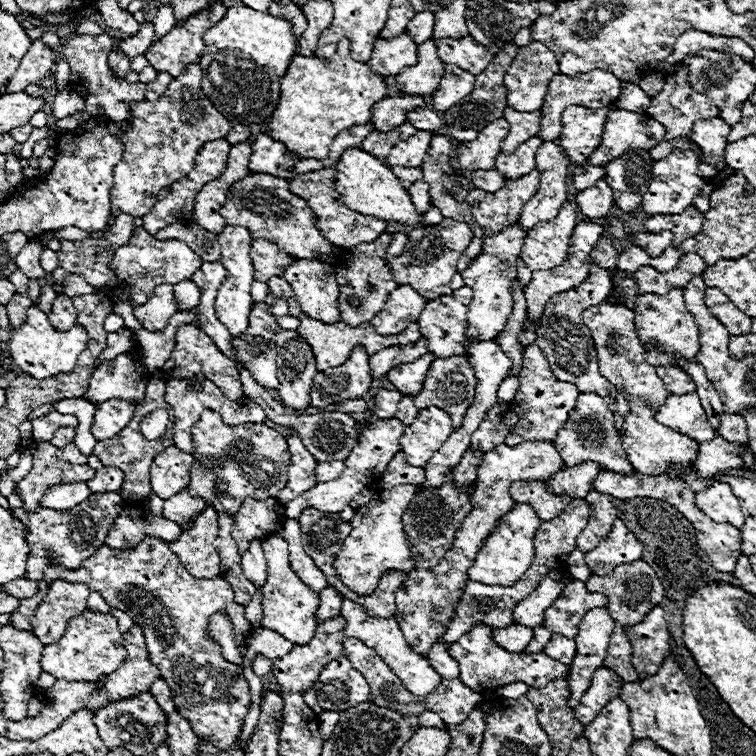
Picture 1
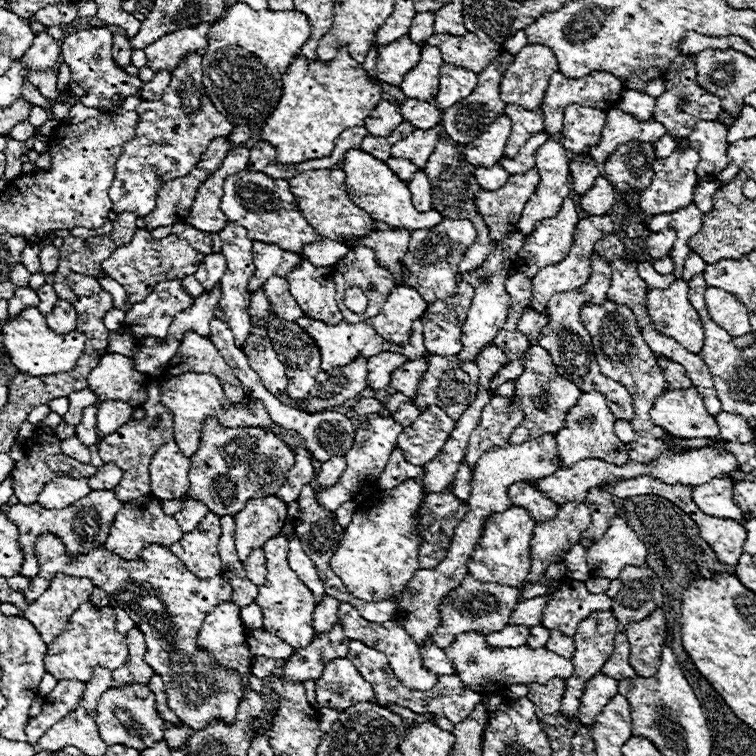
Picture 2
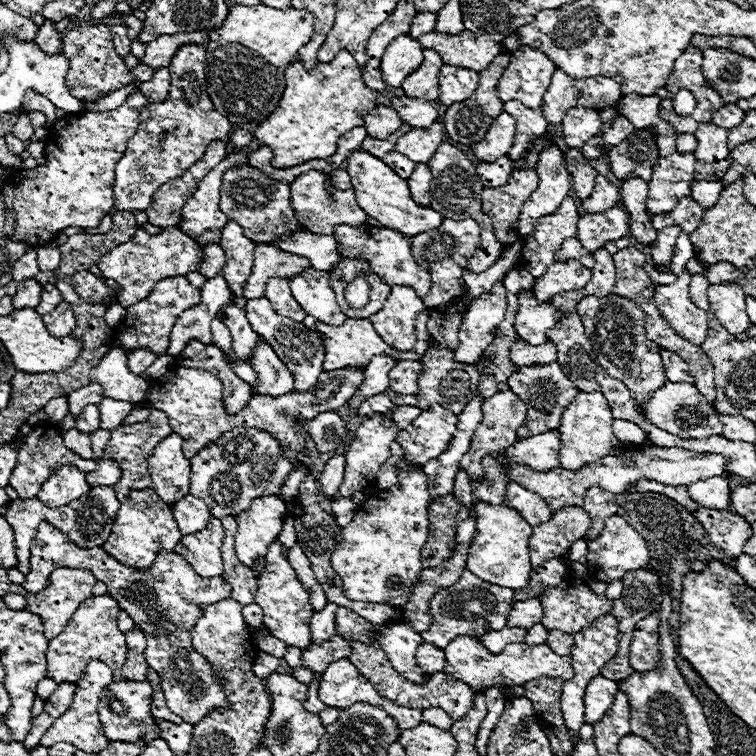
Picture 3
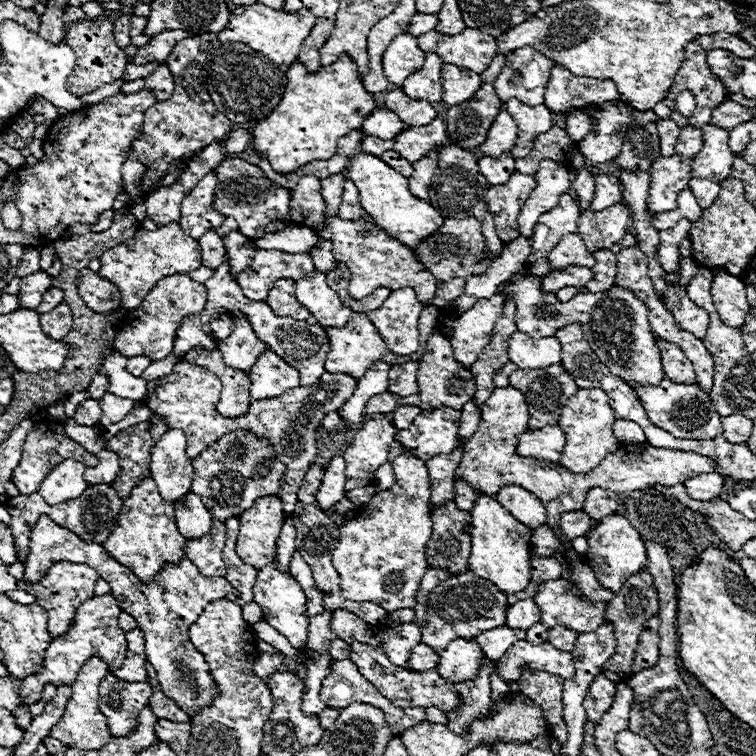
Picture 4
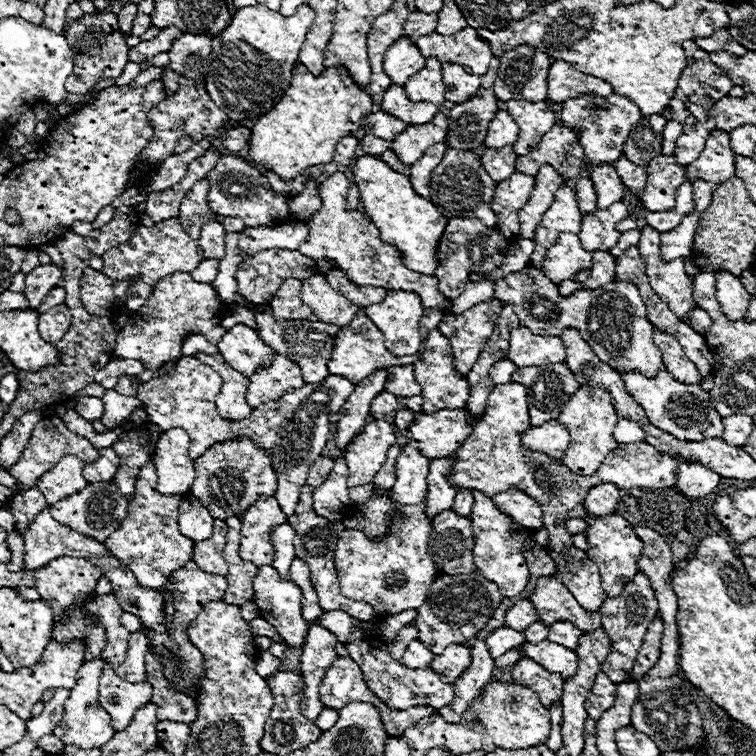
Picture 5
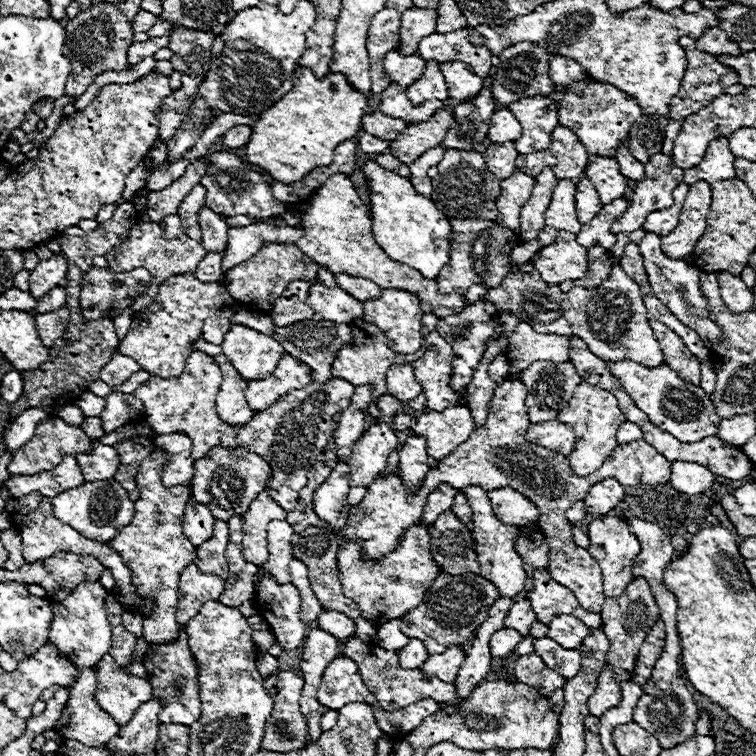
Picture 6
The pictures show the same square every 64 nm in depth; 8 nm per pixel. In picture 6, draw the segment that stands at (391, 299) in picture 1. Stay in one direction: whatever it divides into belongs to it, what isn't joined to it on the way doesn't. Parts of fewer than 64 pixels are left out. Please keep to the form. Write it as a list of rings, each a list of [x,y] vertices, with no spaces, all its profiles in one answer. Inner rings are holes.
[[[384,288],[380,298],[376,300],[366,300],[364,302],[364,316],[362,320],[376,324],[388,338],[390,348],[394,348],[400,354],[412,354],[420,350],[422,346],[422,310],[420,310],[420,300],[406,292],[406,290],[396,290],[396,288]]]

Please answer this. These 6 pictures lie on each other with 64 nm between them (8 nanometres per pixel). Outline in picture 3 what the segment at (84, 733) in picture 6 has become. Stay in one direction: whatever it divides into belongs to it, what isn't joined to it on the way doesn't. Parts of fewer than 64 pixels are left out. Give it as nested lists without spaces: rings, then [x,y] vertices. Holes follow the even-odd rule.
[[[92,660],[88,662],[86,666],[86,672],[84,676],[76,682],[76,694],[74,694],[74,700],[72,700],[72,706],[64,712],[62,718],[58,718],[52,728],[46,732],[46,736],[40,740],[40,746],[52,746],[54,742],[68,742],[84,752],[102,752],[102,748],[108,746],[108,738],[104,734],[104,728],[102,728],[102,722],[100,722],[100,714],[98,714],[98,700],[100,700],[100,694],[102,694],[102,688],[106,684],[112,682],[112,670],[102,664],[100,660]]]

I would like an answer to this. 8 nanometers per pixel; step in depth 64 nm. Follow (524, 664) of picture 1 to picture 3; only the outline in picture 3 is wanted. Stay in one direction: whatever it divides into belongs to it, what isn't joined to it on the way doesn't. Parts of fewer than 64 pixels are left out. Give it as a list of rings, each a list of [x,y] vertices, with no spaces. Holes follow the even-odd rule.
[[[458,636],[444,650],[444,658],[446,658],[446,666],[442,672],[446,672],[446,676],[466,680],[466,684],[470,684],[470,686],[486,686],[486,688],[490,688],[494,684],[514,686],[514,684],[524,684],[528,680],[534,680],[538,676],[558,676],[562,680],[570,680],[574,676],[570,656],[558,656],[546,644],[530,646],[530,644],[518,642],[518,644],[506,646],[504,652],[494,656],[480,644],[478,638]]]

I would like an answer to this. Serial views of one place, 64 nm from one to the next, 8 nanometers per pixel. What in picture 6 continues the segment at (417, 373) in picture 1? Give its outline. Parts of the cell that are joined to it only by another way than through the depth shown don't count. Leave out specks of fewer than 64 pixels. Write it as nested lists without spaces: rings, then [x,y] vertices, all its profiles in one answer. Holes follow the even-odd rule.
[[[394,364],[394,368],[390,368],[390,372],[386,374],[386,384],[388,394],[402,402],[410,402],[422,392],[410,364]]]

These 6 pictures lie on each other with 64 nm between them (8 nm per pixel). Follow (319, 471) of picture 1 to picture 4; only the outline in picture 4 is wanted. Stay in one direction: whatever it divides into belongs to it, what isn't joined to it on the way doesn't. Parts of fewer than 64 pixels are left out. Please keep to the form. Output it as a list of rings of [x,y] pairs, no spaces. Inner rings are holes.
[[[342,456],[330,460],[326,476],[322,478],[322,486],[316,492],[318,508],[324,512],[334,512],[334,504],[346,498],[346,462]]]

